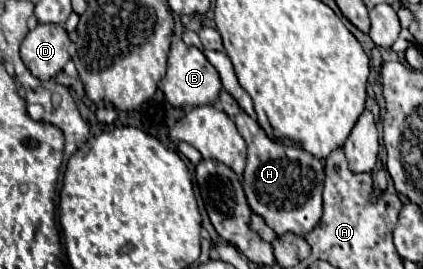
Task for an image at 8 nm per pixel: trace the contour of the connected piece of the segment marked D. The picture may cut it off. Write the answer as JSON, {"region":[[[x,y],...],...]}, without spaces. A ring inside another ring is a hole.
{"region":[[[37,25],[21,43],[21,59],[37,79],[47,81],[69,61],[67,43],[69,37],[61,25]]]}

